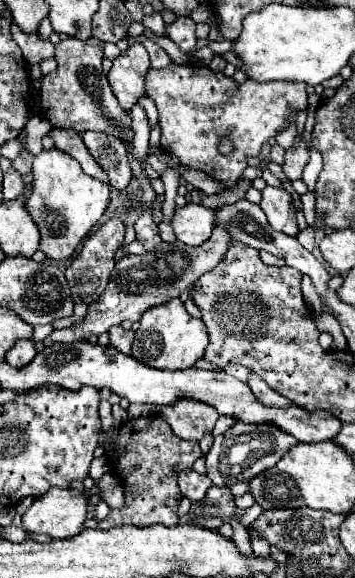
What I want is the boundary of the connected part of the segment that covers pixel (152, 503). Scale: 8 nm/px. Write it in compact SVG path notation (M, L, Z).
M159 415L131 419L119 427L119 439L115 449L109 453L113 469L125 487L125 507L111 509L111 513L99 521L101 529L113 529L123 525L149 527L155 523L177 525L177 505L181 501L181 491L177 485L177 475L185 469L191 469L193 463L201 457L197 443L183 441L177 435L171 435L171 427Z

